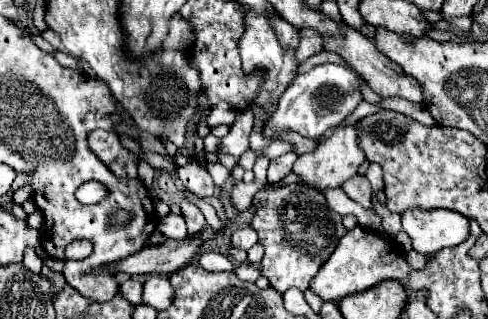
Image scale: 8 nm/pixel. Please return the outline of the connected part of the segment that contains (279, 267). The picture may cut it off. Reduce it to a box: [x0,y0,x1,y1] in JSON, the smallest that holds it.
[251,184,347,292]

